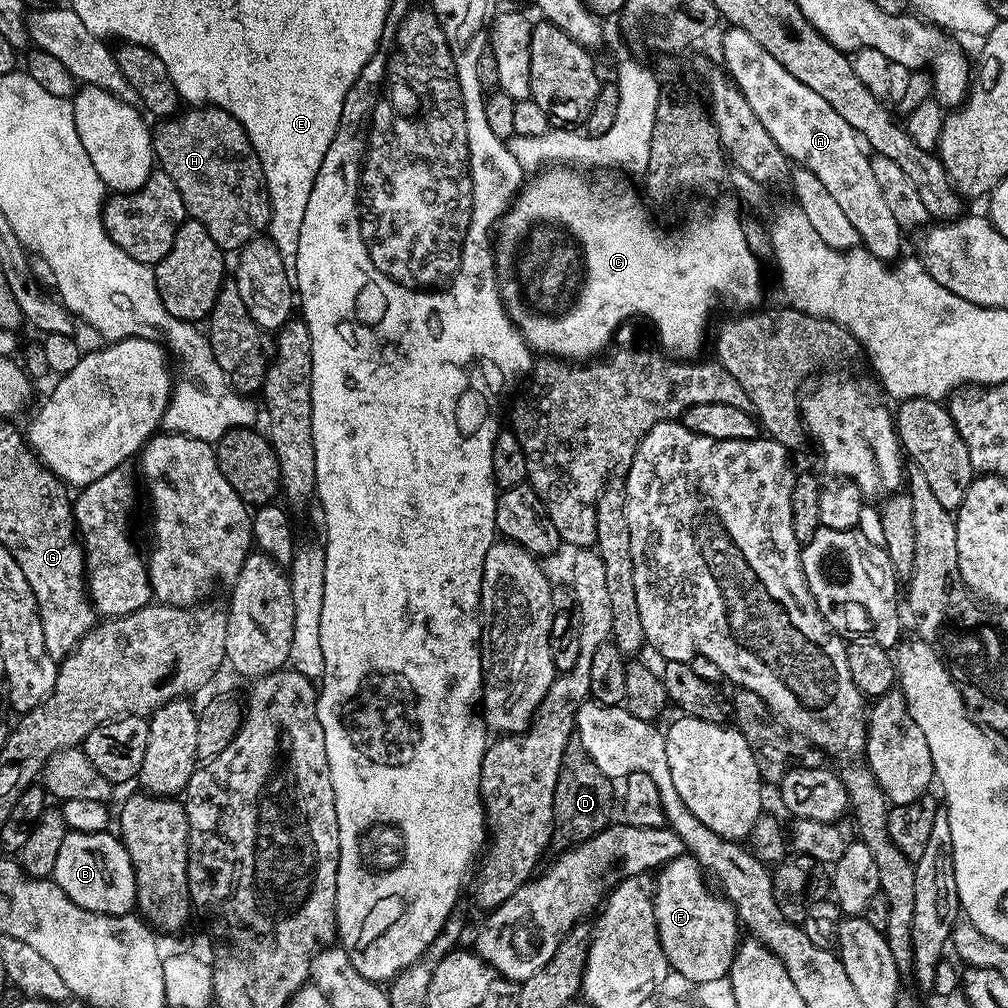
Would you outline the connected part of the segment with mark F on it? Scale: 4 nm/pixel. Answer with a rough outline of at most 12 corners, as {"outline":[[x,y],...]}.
{"outline":[[691,854],[652,901],[669,969],[707,986],[732,970],[735,908]]}

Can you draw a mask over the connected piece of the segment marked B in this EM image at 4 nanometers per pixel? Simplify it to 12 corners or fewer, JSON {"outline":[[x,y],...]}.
{"outline":[[69,831],[51,879],[82,910],[136,908],[130,854],[111,831]]}

